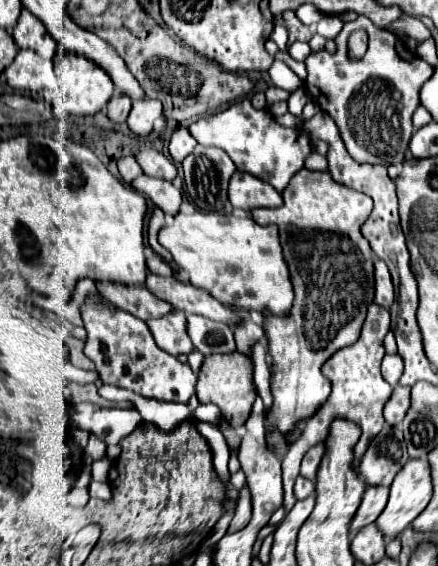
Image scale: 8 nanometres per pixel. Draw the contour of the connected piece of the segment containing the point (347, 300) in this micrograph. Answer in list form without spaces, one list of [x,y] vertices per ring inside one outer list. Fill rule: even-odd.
[[[302,169],[290,179],[288,187],[282,191],[282,199],[284,199],[282,207],[254,209],[252,217],[260,225],[274,223],[280,227],[282,249],[292,273],[292,283],[296,293],[290,317],[264,315],[266,337],[270,341],[270,355],[272,355],[270,389],[274,395],[274,405],[268,413],[268,425],[278,427],[282,433],[288,433],[298,421],[308,419],[330,395],[330,381],[320,373],[320,367],[334,351],[356,341],[356,319],[360,319],[360,311],[366,311],[366,307],[360,307],[358,295],[372,295],[374,269],[372,269],[370,245],[360,233],[360,225],[366,221],[366,217],[372,211],[372,199],[368,195],[336,183],[328,171]],[[324,235],[342,235],[348,237],[348,243],[326,241]]]

